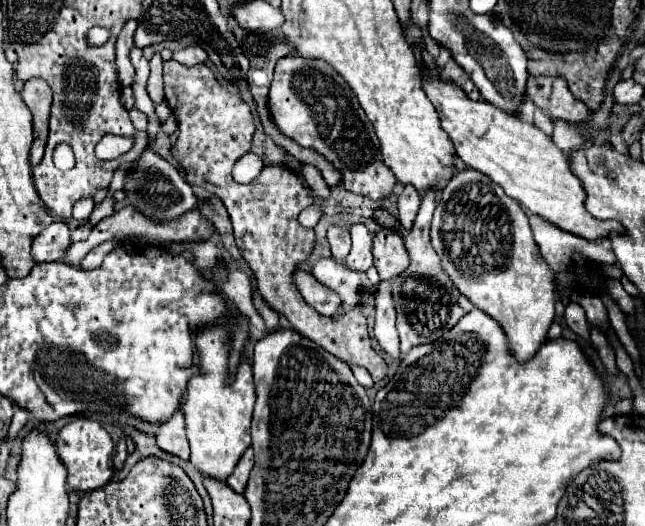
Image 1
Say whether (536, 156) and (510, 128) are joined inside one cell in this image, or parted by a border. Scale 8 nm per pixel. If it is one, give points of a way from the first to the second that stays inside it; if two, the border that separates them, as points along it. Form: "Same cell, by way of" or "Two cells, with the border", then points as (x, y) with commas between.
Same cell, by way of (520, 143)

